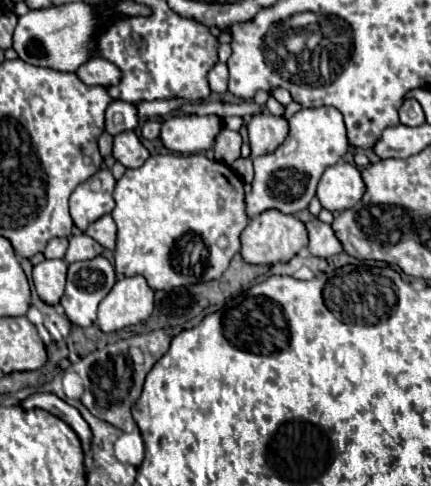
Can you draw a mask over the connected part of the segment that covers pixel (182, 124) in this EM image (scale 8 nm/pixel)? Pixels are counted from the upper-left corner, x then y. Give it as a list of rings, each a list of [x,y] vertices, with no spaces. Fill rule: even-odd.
[[[178,115],[162,123],[160,139],[166,149],[176,153],[202,153],[212,147],[222,129],[222,119],[216,115]]]

